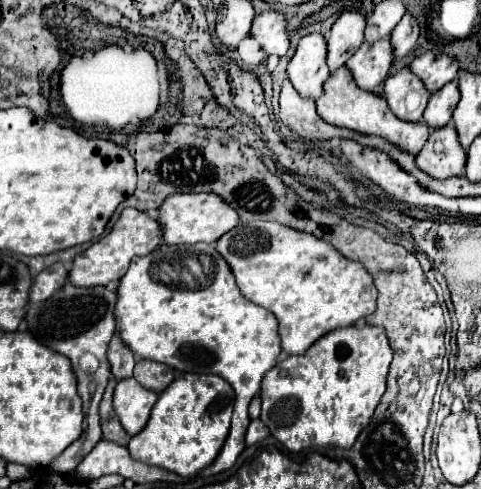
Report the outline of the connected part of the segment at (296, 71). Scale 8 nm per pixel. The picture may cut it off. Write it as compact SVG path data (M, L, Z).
M312 33L300 39L294 57L288 63L288 79L304 99L318 99L324 93L324 83L330 77L326 67L326 41Z

